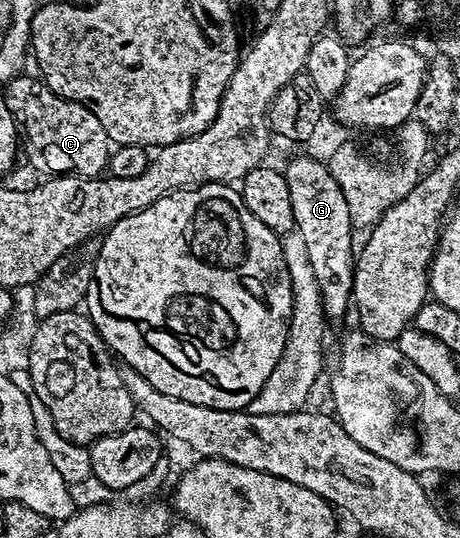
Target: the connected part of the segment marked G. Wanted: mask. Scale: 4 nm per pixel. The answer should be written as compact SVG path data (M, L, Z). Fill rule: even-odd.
M295 156L288 162L287 168L282 169L283 177L289 182L289 203L293 205L293 218L297 236L300 236L301 247L305 254L309 254L309 266L313 266L313 278L317 278L317 286L323 303L323 314L328 321L339 320L353 304L351 291L353 290L353 278L355 277L355 258L357 255L356 233L353 231L351 215L349 214L349 202L345 202L345 194L341 186L333 178L326 163L321 159L314 160L311 156Z

